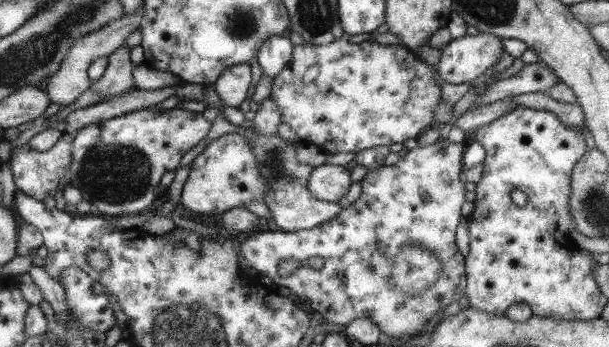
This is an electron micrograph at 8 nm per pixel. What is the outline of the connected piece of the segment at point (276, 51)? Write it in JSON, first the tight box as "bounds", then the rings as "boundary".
{"bounds":[255,35,293,77],"boundary":[[[273,35],[267,37],[255,57],[255,69],[257,75],[267,75],[267,77],[277,77],[279,71],[291,61],[293,57],[293,45],[289,41],[289,37],[281,37],[281,35]]]}

